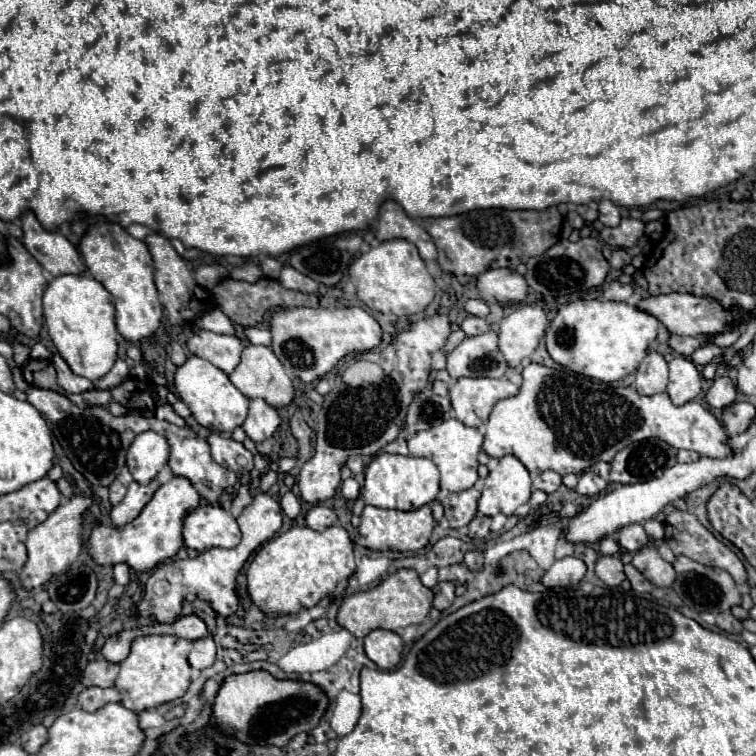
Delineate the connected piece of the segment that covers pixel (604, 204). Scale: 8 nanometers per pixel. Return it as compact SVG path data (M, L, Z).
M599 200L599 220L605 226L617 226L619 220L621 220L619 206L613 204L611 200Z

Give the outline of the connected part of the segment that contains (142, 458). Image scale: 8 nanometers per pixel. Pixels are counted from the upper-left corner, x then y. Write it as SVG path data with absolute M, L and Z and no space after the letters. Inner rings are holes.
M151 430L135 436L127 452L127 466L139 484L149 484L157 476L157 472L167 464L167 460L169 460L167 438Z

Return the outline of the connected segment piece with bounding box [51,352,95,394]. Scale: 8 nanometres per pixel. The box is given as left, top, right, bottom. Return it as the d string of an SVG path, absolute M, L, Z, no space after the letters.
M55 352L55 354L51 356L51 362L53 362L55 370L57 370L57 384L59 384L65 392L75 392L75 394L77 394L77 392L85 392L85 390L95 388L91 380L81 378L81 376L75 376L75 374L71 372L71 368L67 368L67 362L63 360L63 356L59 356L59 352Z

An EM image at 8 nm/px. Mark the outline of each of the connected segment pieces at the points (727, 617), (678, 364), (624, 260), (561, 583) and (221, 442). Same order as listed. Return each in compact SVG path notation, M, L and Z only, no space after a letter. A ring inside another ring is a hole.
M721 612L717 616L717 626L723 628L723 630L727 630L727 632L733 632L733 634L739 634L743 630L741 622L731 612Z
M675 356L669 362L667 394L673 404L681 406L701 392L701 374L695 364L685 356Z
M617 248L617 250L613 250L613 256L611 256L609 264L613 268L623 268L625 264L631 264L631 256L623 248Z
M561 558L555 560L555 564L543 574L541 582L547 588L567 588L579 584L579 580L585 576L585 562L579 558Z
M211 432L207 442L211 446L211 454L215 462L223 464L225 468L237 474L243 474L245 470L253 470L253 454L241 442L235 442L229 434Z

